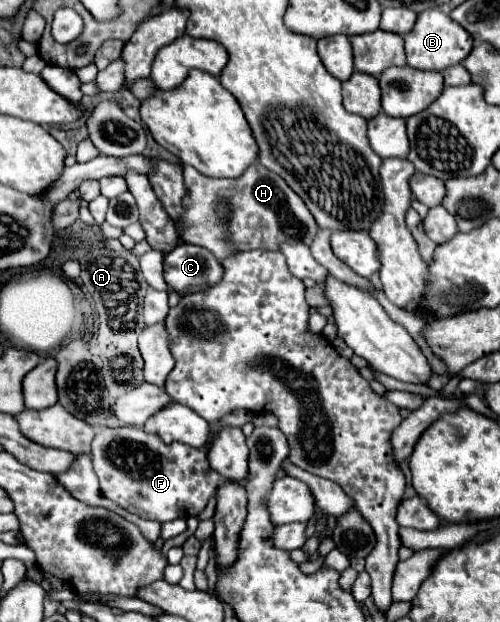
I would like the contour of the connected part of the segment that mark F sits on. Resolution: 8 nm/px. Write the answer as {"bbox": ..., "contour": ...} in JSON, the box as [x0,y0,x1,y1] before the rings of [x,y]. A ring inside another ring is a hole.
{"bbox":[91,425,221,523],"contour":[[[133,425],[99,429],[91,443],[91,457],[101,493],[107,495],[107,499],[129,513],[159,523],[199,515],[221,481],[221,477],[211,471],[205,449],[195,451],[195,447],[187,447],[185,443],[167,445],[157,435]]]}

